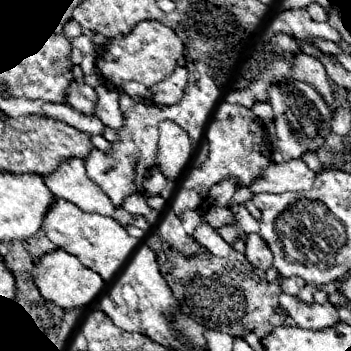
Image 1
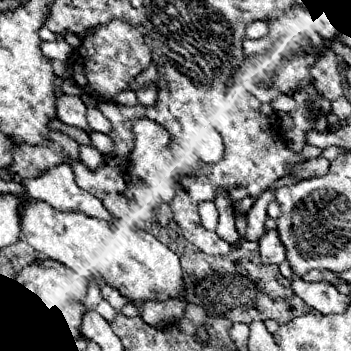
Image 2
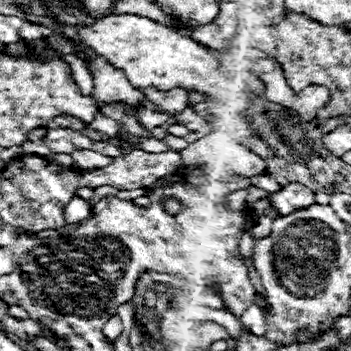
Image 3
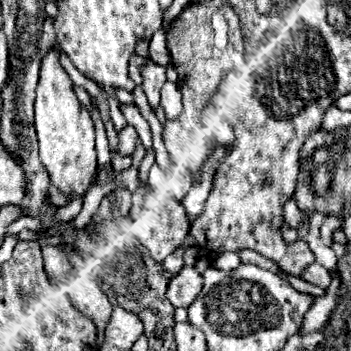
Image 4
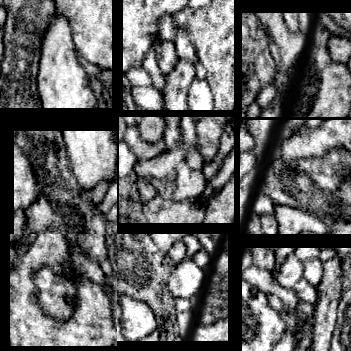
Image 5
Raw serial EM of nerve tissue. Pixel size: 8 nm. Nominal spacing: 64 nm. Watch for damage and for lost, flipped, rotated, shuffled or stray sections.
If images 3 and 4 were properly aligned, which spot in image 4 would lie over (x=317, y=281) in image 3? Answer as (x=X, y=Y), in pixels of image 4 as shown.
(x=265, y=324)

